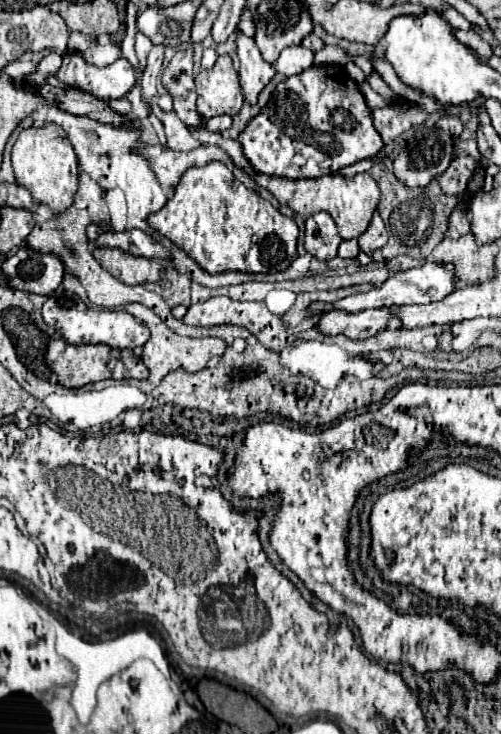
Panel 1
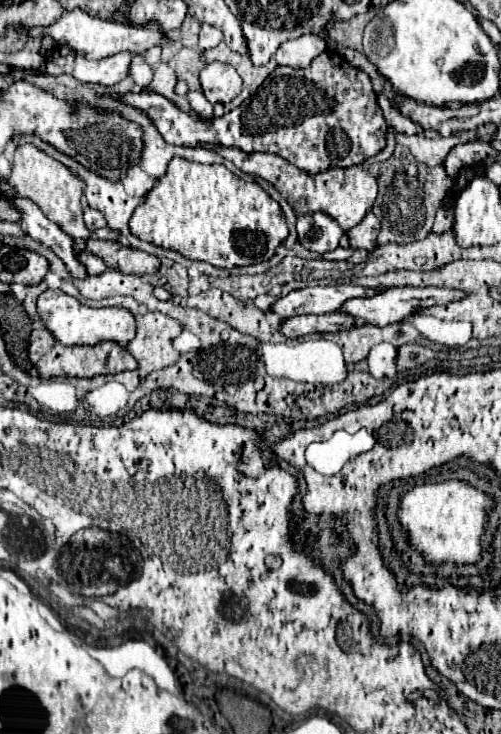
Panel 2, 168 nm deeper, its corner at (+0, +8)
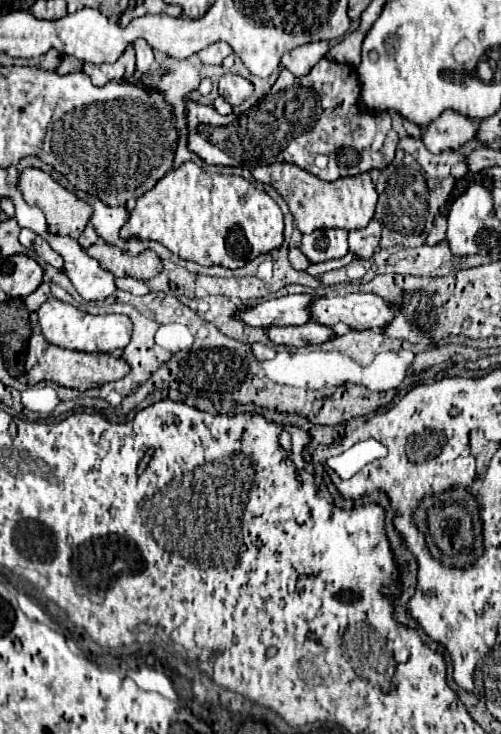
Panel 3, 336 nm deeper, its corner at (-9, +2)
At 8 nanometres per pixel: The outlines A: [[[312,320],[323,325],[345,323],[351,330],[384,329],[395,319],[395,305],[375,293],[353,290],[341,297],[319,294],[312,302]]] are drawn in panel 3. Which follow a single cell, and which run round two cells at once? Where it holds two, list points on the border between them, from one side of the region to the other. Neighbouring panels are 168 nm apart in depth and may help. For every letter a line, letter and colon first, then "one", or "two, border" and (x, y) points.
A: one

